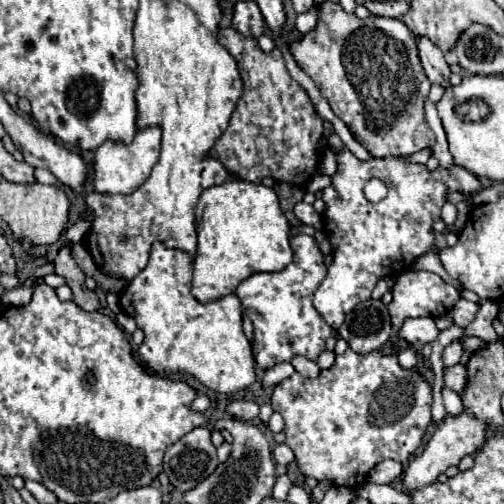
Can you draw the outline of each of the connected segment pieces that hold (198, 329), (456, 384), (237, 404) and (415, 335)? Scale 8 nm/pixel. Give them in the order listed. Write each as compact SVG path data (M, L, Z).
M161 242L151 248L151 258L135 280L121 294L121 308L133 316L145 332L137 358L149 374L185 372L195 376L209 390L231 394L255 382L251 342L241 328L243 306L235 294L201 304L191 294L191 258L181 250L169 250Z
M455 364L451 368L445 368L443 372L443 382L447 388L451 388L453 392L457 392L459 396L463 396L465 392L465 384L467 384L467 368L463 364Z
M235 400L231 402L225 412L237 420L243 420L243 422L251 422L259 416L259 406L255 402L245 402L245 400Z
M411 318L411 320L407 320L407 322L401 326L399 336L401 336L405 342L415 344L417 348L421 348L423 344L433 342L433 340L439 336L439 330L437 330L433 318Z

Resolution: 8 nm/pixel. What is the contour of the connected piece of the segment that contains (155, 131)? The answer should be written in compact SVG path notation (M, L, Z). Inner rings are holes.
M145 128L135 134L131 144L121 142L105 142L97 148L93 160L93 188L99 194L133 194L151 174L155 162L159 160L159 144L161 144L161 130L159 128Z

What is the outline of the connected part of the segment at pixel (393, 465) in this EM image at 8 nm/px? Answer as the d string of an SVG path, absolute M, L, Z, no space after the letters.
M381 460L371 472L369 472L369 482L375 484L391 484L403 474L403 466L397 460Z

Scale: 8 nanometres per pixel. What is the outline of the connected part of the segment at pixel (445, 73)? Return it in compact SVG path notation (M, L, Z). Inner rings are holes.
M413 36L413 38L417 42L419 60L421 60L421 66L427 74L427 78L431 82L443 84L447 88L447 78L449 78L451 70L449 70L449 64L445 62L445 58L443 58L443 52L427 36Z

